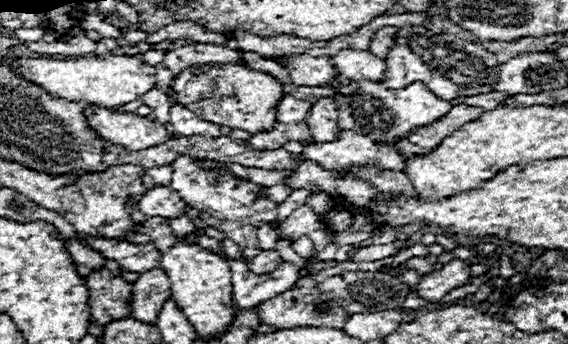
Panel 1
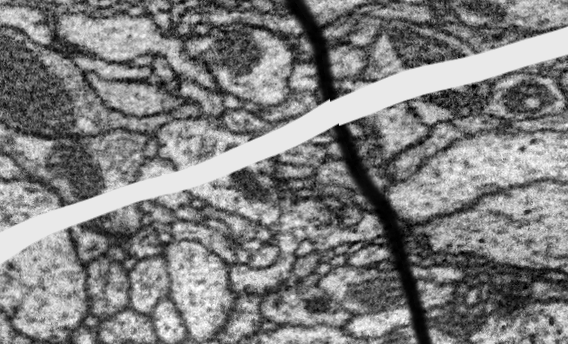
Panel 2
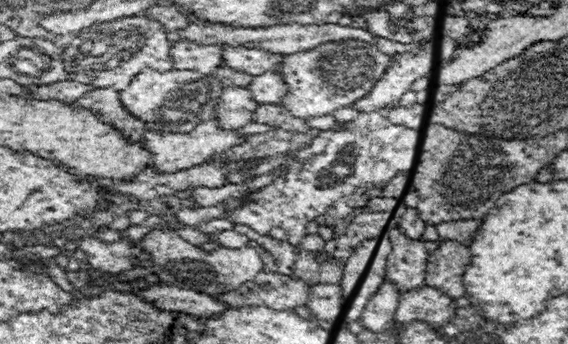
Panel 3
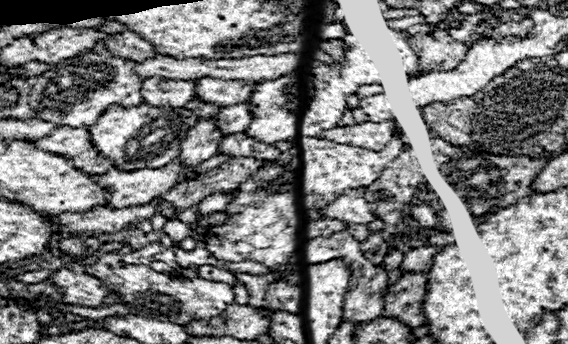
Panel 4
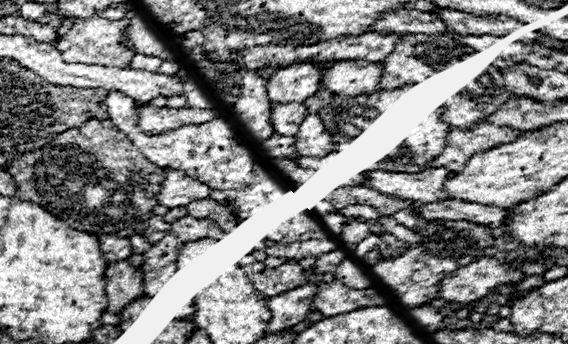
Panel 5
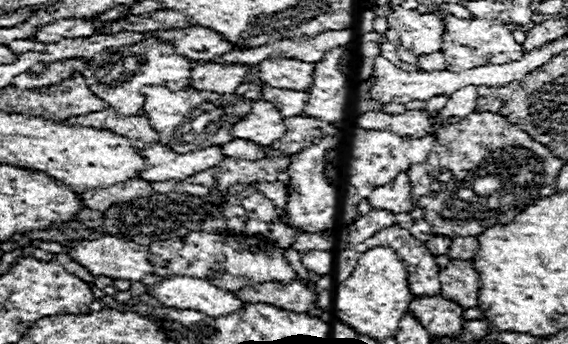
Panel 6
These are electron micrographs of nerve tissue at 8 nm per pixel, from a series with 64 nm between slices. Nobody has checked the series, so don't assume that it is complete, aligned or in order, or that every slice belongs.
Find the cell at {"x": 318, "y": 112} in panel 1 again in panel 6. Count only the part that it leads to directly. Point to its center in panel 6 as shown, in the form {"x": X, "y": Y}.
{"x": 262, "y": 127}

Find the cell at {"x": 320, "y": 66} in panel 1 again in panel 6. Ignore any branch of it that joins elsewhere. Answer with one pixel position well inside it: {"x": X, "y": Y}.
{"x": 289, "y": 75}

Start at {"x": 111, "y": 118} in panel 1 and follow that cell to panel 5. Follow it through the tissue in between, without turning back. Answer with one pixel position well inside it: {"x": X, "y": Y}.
{"x": 157, "y": 120}

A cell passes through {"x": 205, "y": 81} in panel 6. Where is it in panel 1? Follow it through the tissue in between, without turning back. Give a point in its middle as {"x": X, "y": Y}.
{"x": 359, "y": 65}

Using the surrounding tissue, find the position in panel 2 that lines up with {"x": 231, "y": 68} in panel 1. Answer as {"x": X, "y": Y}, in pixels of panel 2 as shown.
{"x": 239, "y": 30}

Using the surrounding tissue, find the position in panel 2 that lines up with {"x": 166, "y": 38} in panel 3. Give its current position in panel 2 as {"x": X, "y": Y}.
{"x": 380, "y": 48}

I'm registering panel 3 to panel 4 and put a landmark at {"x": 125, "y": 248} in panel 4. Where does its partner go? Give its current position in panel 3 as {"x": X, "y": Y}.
{"x": 152, "y": 214}

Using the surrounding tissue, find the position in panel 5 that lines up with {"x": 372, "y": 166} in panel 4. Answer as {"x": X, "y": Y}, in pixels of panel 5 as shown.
{"x": 153, "y": 148}

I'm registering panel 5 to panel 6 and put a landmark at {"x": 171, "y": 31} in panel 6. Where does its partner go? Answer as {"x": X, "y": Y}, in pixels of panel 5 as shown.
{"x": 414, "y": 33}

